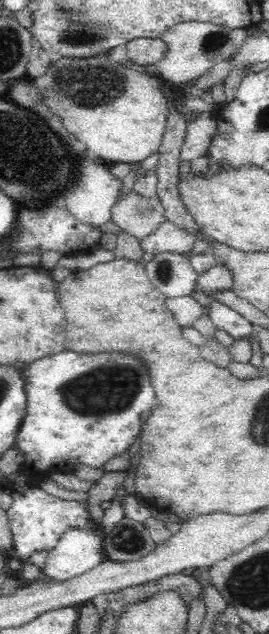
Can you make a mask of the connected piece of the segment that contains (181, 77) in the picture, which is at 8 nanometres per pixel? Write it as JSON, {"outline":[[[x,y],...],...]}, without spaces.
{"outline":[[[186,20],[168,28],[160,36],[169,46],[164,58],[158,62],[157,76],[180,88],[183,83],[198,79],[223,59],[234,56],[246,39],[245,29],[228,28],[214,22]]]}

